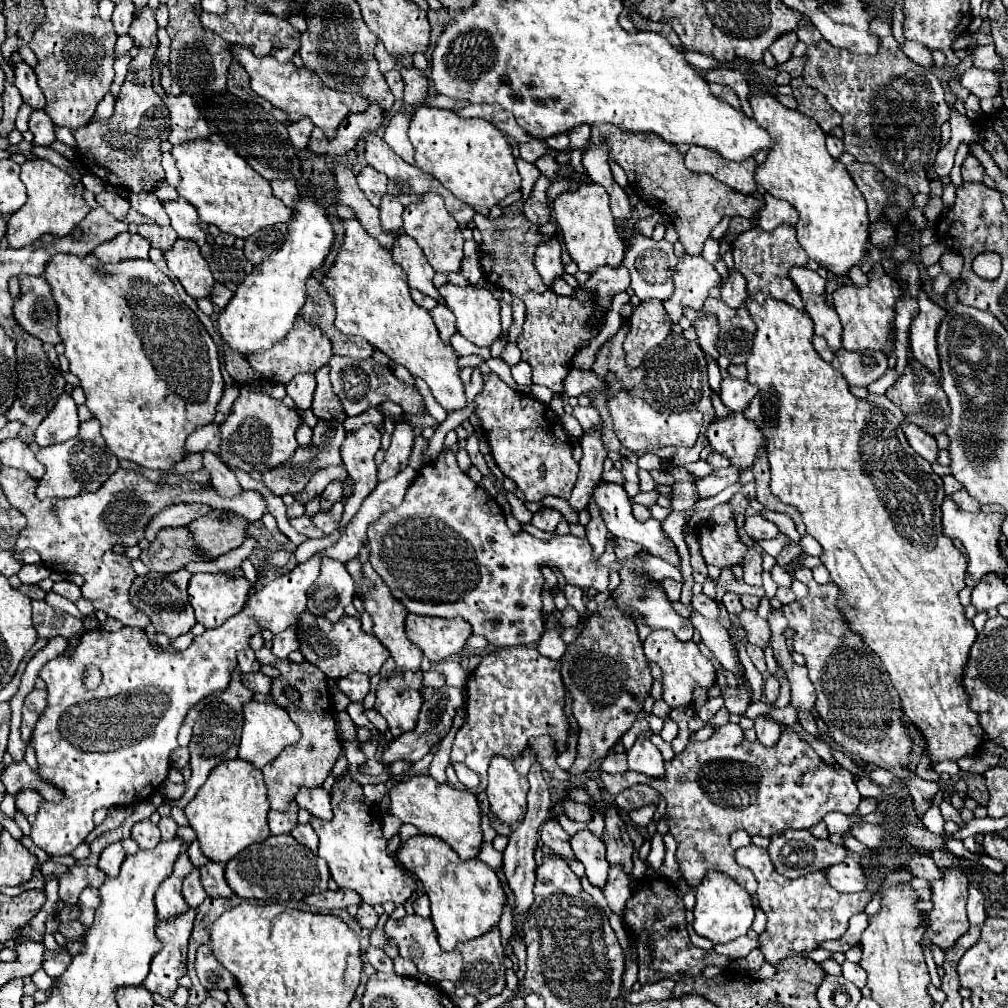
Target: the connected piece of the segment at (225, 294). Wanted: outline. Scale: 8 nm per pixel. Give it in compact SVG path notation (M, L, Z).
M214 284L214 290L212 290L212 294L210 294L210 300L212 300L214 306L218 306L218 308L222 310L222 308L226 308L226 304L230 302L230 298L232 298L232 292L230 292L226 286Z

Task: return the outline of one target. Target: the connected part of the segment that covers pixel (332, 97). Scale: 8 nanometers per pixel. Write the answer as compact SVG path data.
M232 46L232 56L236 56L244 66L244 70L248 72L250 86L258 96L266 98L272 106L284 110L292 122L310 118L314 126L322 128L324 134L330 138L334 138L334 130L338 130L338 126L348 114L366 112L370 106L370 102L364 96L330 90L316 72L310 72L308 68L296 68L292 62L278 64L274 58L268 56L256 58L250 48L242 48L242 46Z

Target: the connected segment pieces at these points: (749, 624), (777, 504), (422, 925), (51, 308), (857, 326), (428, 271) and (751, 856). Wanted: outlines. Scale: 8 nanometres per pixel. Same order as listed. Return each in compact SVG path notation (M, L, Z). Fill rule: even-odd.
M744 610L738 618L740 618L740 622L744 624L748 642L754 644L754 646L766 648L768 642L770 642L770 628L768 628L768 622L766 622L764 618L760 618L756 612L750 612L750 610Z
M762 452L762 454L758 456L756 464L752 466L752 472L754 472L754 482L756 482L756 500L758 500L764 508L768 508L768 510L772 510L772 512L788 514L794 521L798 533L801 537L804 537L806 535L806 529L802 522L800 512L793 506L783 504L778 498L774 498L774 496L770 494L770 470L768 470L766 452Z
M412 914L412 916L404 916L402 920L388 920L384 928L386 928L386 934L398 942L400 956L414 962L418 972L426 974L428 978L432 978L436 982L442 982L442 980L458 982L460 980L462 956L458 950L454 950L454 952L442 952L440 950L436 930L434 930L434 924L430 922L430 918L422 918L418 914Z
M36 276L36 296L26 292L14 300L14 316L18 324L48 344L60 344L62 338L56 330L58 324L58 308L52 298L50 284Z
M874 264L868 288L856 288L852 284L840 286L832 294L832 302L834 302L834 310L840 316L840 322L844 326L842 346L850 352L870 350L870 352L882 352L884 356L888 356L896 344L894 338L890 336L890 332L894 326L894 316L896 316L894 306L900 298L902 298L900 286L884 272L884 268L880 264Z
M400 234L398 240L392 246L392 256L394 260L406 270L408 276L408 286L416 288L432 298L436 298L438 302L442 302L438 290L432 284L434 278L434 270L432 266L426 262L420 246L414 242L414 238L410 238L408 234Z
M754 844L736 850L734 858L740 866L746 866L758 880L756 898L768 916L766 930L760 934L760 942L762 942L760 950L766 962L772 966L782 962L782 958L800 956L802 952L816 950L826 940L838 940L848 930L848 920L854 914L864 912L866 904L872 898L868 890L856 894L836 892L827 882L825 870L806 874L798 880L788 880L774 870L768 854L764 854L764 848L758 848ZM756 852L762 854L758 856Z

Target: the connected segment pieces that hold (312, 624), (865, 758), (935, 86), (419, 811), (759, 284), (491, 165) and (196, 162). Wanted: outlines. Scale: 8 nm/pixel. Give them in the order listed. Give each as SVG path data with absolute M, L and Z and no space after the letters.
M304 612L298 620L298 638L300 638L300 652L304 654L304 658L334 680L344 678L346 674L352 672L376 676L382 664L390 658L390 652L372 634L362 630L360 620L350 616L342 616L338 622L330 622L326 618Z
M806 568L796 570L796 578L808 586L808 596L804 600L782 606L782 612L788 618L790 628L796 630L794 650L806 658L806 668L816 688L816 708L820 718L830 728L830 738L862 762L886 768L898 778L908 778L916 816L922 818L940 786L912 778L904 768L912 750L912 740L906 724L902 722L900 698L880 658L862 642L858 634L848 628L846 620L836 608L840 592L836 586L832 586L832 582L824 586L818 584L812 578L812 572Z
M868 8L872 14L872 30L882 38L880 52L876 56L856 56L848 50L840 50L836 46L830 46L828 42L820 42L814 46L808 46L808 64L802 74L806 84L812 88L818 88L828 102L840 112L842 116L842 130L844 130L844 146L846 152L854 154L858 162L874 164L878 170L890 178L890 184L908 186L918 192L928 192L928 180L926 180L926 168L928 164L934 164L936 152L940 150L940 126L950 118L950 106L946 104L944 88L936 74L932 70L926 70L918 64L914 64L900 48L898 42L892 38L892 26L890 22L882 20L874 8Z
M428 774L412 776L398 786L388 790L390 796L390 814L400 818L406 824L414 824L422 834L438 836L450 844L460 858L474 858L482 846L480 830L480 808L476 796L468 790L456 790L448 784L438 784Z
M778 226L772 232L764 232L762 228L750 228L748 232L742 232L732 242L732 256L734 256L734 268L746 278L748 282L748 296L756 302L764 302L768 296L782 300L798 310L804 310L804 302L800 298L798 288L788 278L790 268L794 266L806 266L808 256L798 246L796 230L794 226Z
M422 106L410 120L408 138L414 146L416 166L434 174L444 188L468 206L492 208L508 194L520 190L516 158L504 134L482 118L460 118L452 110Z
M210 134L206 140L174 146L172 156L176 158L176 168L180 172L178 194L198 210L200 222L216 224L234 238L248 238L258 230L272 228L292 218L292 210L272 194L268 180L250 168L222 136Z

